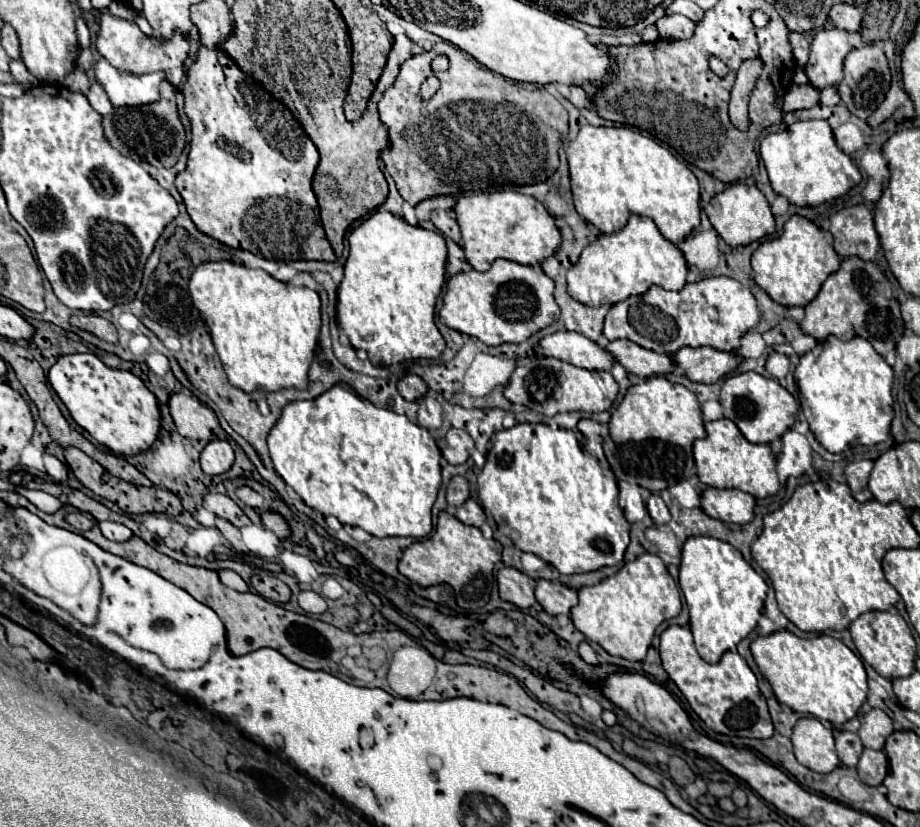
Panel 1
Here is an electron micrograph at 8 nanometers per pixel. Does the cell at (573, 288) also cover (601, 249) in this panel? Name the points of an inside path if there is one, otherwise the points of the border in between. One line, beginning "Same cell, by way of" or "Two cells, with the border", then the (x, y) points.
Same cell, by way of (585, 268)

